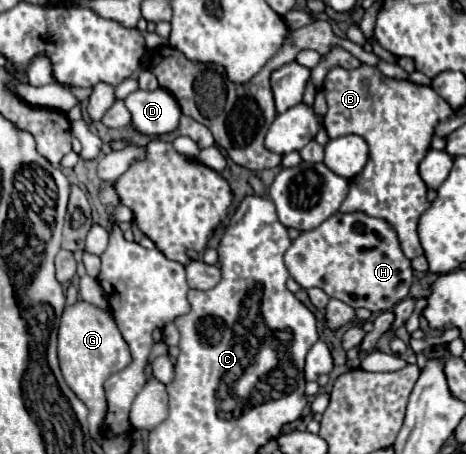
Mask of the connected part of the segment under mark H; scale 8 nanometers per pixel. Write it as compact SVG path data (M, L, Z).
M338 212L318 228L300 232L284 254L284 264L302 288L320 288L330 298L338 298L352 308L368 308L374 314L388 312L402 302L410 292L414 276L392 226L362 212Z

